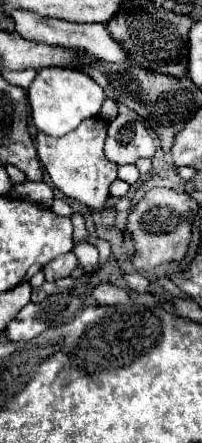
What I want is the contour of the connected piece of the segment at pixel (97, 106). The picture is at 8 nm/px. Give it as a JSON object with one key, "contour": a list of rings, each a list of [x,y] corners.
{"contour":[[[47,67],[37,71],[37,77],[27,89],[27,99],[31,105],[31,117],[35,119],[35,127],[51,137],[61,137],[73,131],[83,119],[97,117],[105,101],[105,93],[89,75],[81,71]]]}

